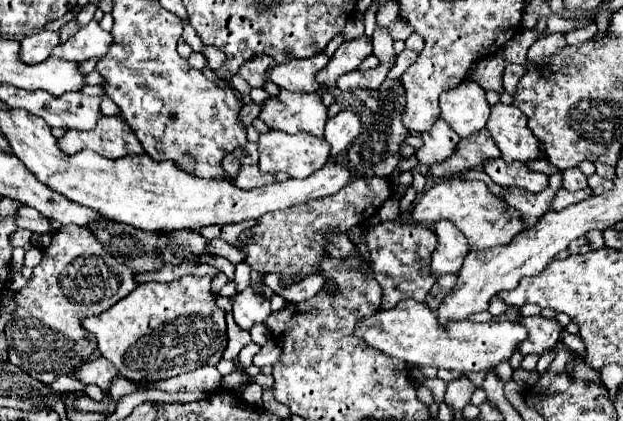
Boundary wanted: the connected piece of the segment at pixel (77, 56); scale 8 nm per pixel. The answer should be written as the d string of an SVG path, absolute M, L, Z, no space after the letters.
M93 19L87 27L79 29L79 33L73 35L69 41L59 43L51 55L67 61L85 61L91 57L103 57L111 41L113 41L111 33L103 31L99 23Z

